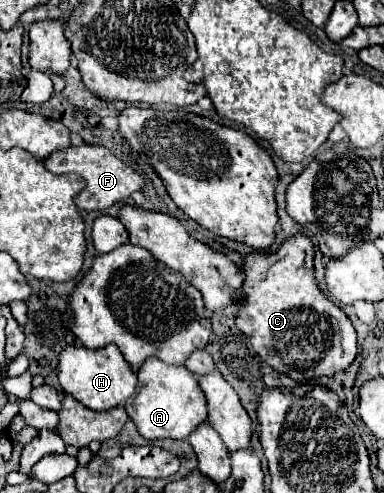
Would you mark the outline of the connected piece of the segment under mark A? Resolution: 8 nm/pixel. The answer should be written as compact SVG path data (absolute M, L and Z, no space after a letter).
M157 358L147 360L139 368L139 384L133 396L135 426L147 440L173 438L185 440L199 424L207 422L207 400L197 378L185 366L169 366Z

